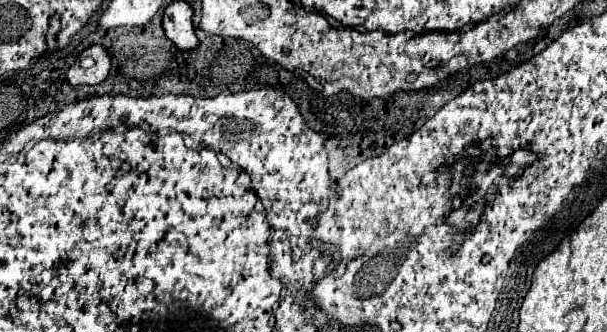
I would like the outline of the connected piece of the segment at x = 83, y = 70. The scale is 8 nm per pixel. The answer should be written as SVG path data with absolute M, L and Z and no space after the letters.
M90 45L78 57L78 61L66 71L70 85L96 85L108 77L110 55L102 45Z

